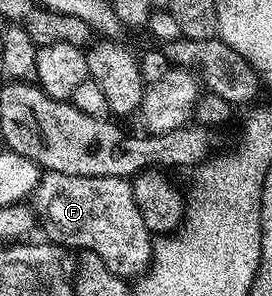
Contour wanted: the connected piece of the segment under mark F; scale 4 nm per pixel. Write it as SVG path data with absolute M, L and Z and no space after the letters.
M49 170L41 173L40 183L34 191L34 209L42 219L42 230L55 245L71 248L77 252L89 250L94 256L102 256L102 264L110 268L125 280L139 279L151 267L154 236L146 228L146 220L142 220L142 212L138 212L138 204L134 204L134 192L131 181L127 178L91 178L90 176L66 176L62 172Z

